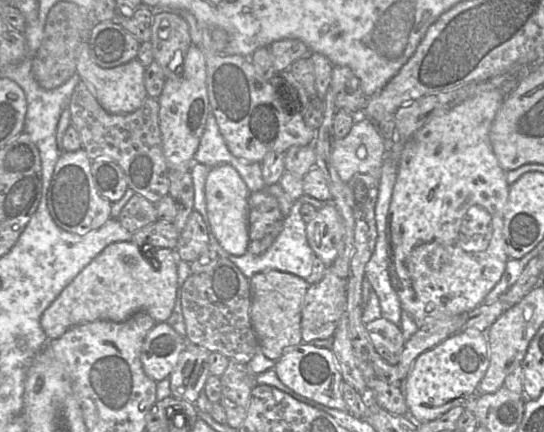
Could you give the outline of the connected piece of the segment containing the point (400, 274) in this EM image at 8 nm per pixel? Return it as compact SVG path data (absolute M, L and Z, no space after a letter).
M490 81L477 83L478 93L439 115L419 129L406 143L397 165L397 177L393 188L386 221L386 246L388 271L402 310L408 313L415 322L422 322L429 317L454 316L466 313L483 303L485 297L501 279L509 259L503 238L504 212L508 200L509 187L506 171L500 166L490 143L490 127L503 102L504 94L500 85Z

